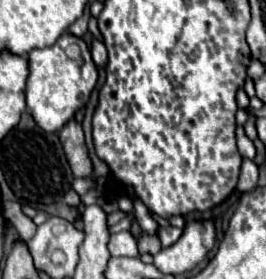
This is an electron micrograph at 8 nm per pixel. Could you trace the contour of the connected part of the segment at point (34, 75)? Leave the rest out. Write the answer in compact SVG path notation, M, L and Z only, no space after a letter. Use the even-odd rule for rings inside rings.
M63 33L55 45L29 51L27 107L31 109L33 119L37 121L37 125L43 131L47 131L47 133L59 131L77 113L77 109L89 101L95 85L97 85L97 65L93 63L91 51L81 37ZM69 45L79 47L77 57L69 57L65 53L65 49Z

